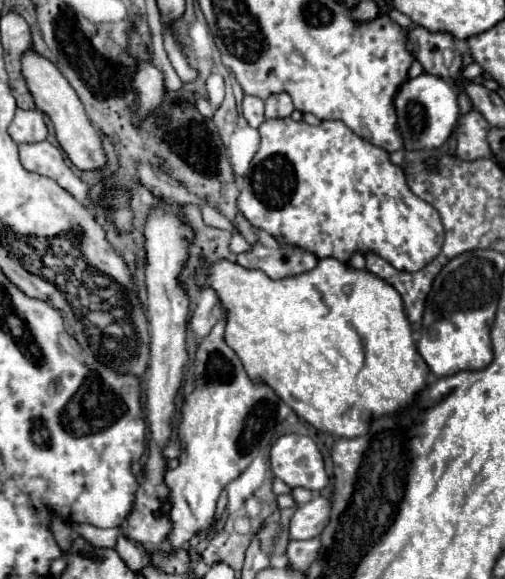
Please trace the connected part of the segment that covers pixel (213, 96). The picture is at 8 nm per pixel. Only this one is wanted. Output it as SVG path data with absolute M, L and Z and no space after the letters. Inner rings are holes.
M214 71L214 73L208 77L208 81L206 81L206 89L208 89L208 99L210 99L212 107L218 109L218 105L220 105L222 99L224 99L224 79L222 79L222 75Z

